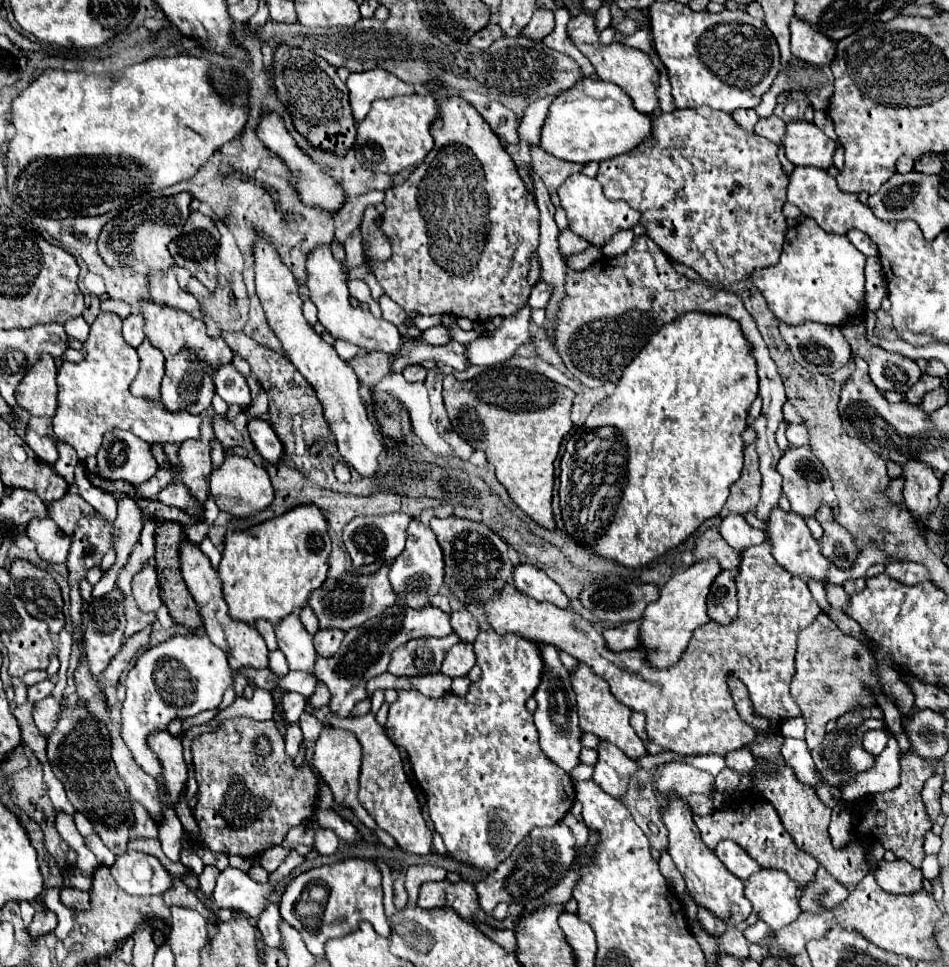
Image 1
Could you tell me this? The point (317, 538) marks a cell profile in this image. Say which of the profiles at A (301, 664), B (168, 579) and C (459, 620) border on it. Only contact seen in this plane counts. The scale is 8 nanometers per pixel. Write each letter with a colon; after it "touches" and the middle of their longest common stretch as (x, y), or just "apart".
A: touches (286, 616)
B: apart
C: apart

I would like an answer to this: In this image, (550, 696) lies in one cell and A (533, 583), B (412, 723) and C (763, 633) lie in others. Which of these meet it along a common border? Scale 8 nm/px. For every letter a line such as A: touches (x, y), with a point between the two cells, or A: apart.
A: apart
B: touches (541, 748)
C: touches (550, 645)

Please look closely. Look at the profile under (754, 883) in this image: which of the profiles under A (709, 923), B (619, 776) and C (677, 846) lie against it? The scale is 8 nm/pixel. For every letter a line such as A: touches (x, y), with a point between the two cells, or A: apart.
A: apart
B: apart
C: touches (746, 897)

